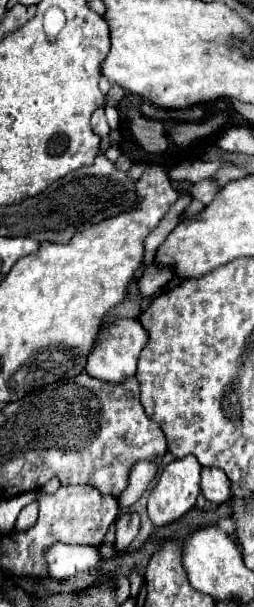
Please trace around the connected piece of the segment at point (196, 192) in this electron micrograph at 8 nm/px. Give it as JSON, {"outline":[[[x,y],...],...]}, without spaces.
{"outline":[[[202,180],[202,182],[194,184],[194,188],[192,188],[192,196],[196,200],[200,200],[202,204],[208,204],[216,194],[218,194],[218,188],[212,180]]]}

